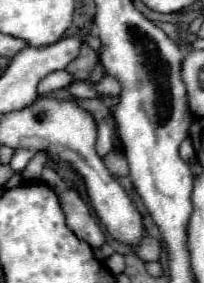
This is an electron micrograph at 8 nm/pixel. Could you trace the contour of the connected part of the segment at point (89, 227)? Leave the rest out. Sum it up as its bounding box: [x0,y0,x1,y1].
[41,167,105,249]

